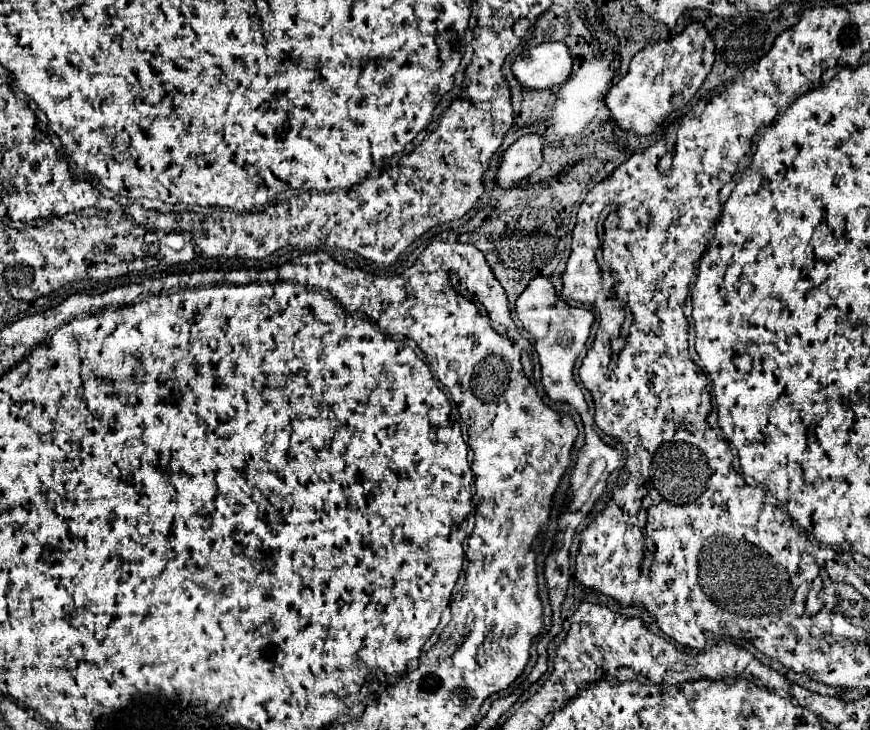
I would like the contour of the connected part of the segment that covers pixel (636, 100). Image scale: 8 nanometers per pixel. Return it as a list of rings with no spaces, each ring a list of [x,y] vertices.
[[[691,22],[673,42],[651,42],[631,60],[627,76],[605,96],[615,124],[631,134],[651,134],[673,110],[687,104],[715,62],[715,44],[703,22]]]

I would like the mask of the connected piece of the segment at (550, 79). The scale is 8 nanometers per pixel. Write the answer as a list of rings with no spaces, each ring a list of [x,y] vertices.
[[[545,42],[523,50],[513,62],[517,80],[527,88],[553,88],[565,82],[571,74],[573,56],[563,42]]]

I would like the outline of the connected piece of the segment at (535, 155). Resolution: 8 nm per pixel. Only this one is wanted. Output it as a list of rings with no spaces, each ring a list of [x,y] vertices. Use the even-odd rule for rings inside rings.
[[[525,134],[515,144],[511,144],[501,160],[497,172],[497,184],[503,190],[517,186],[523,178],[535,172],[543,162],[543,136]]]

